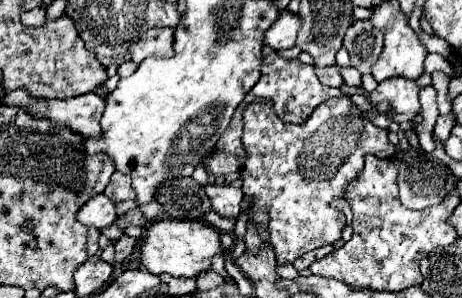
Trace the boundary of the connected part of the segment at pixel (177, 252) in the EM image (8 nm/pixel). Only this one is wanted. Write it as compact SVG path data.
M158 220L148 226L146 236L140 242L142 264L152 274L170 274L170 276L184 276L196 278L202 272L212 268L212 260L216 254L226 252L220 234L214 228L198 222L198 220Z

